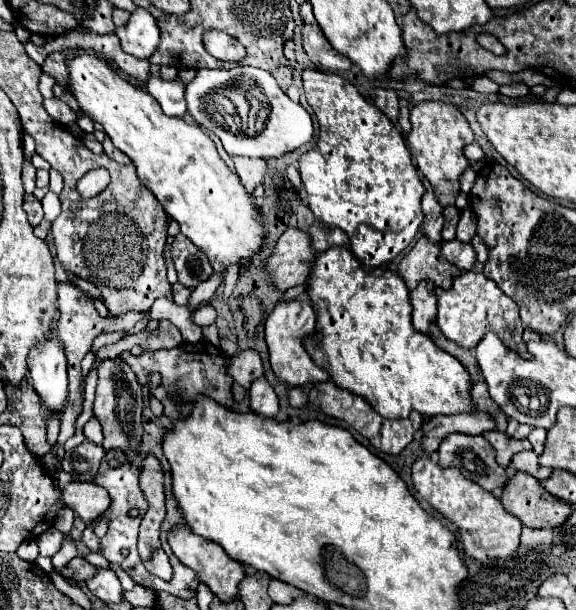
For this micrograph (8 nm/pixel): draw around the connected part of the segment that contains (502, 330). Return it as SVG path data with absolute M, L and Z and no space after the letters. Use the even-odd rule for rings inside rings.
M472 270L462 272L460 276L454 278L454 284L450 290L436 288L436 296L438 296L436 324L448 340L460 344L462 348L474 348L486 332L494 332L514 352L518 352L518 348L522 346L524 326L518 316L516 302L512 298L508 298L484 274L476 274Z

